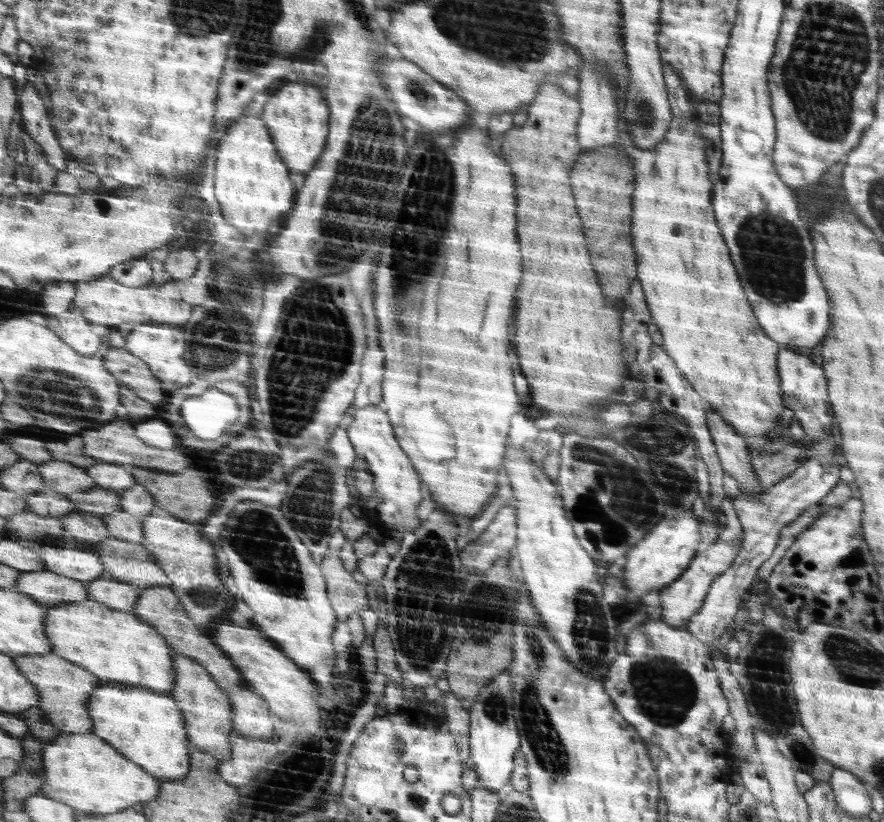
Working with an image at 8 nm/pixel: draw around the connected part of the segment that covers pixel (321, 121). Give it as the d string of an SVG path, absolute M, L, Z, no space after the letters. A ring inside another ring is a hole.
M288 84L288 88L280 88L278 92L272 92L269 100L264 105L264 113L261 118L263 124L267 126L272 140L276 140L276 144L280 144L278 148L280 156L286 162L287 167L292 173L306 174L311 172L315 164L319 162L320 155L323 154L324 146L326 146L326 134L330 134L330 126L328 126L328 104L324 100L324 96L312 88L312 86L302 86L302 84Z

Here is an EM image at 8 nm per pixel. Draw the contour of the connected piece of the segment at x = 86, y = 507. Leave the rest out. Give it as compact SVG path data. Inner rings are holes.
M97 487L88 492L78 492L67 496L78 505L78 512L108 515L124 511L121 491Z

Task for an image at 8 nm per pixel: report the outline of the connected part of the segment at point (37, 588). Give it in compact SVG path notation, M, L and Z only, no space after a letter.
M50 570L24 571L17 589L48 606L80 603L91 599L90 582L76 580Z

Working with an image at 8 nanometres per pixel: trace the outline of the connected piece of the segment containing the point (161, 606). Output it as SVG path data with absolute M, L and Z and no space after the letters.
M170 587L144 589L141 602L134 612L141 620L147 621L150 625L160 629L160 632L167 636L176 652L194 658L208 668L222 688L226 689L230 686L240 686L242 684L242 676L240 676L242 673L238 672L235 662L232 662L233 659L216 643L211 634L206 636L206 634L200 632L198 624L189 616L183 601L174 589Z

